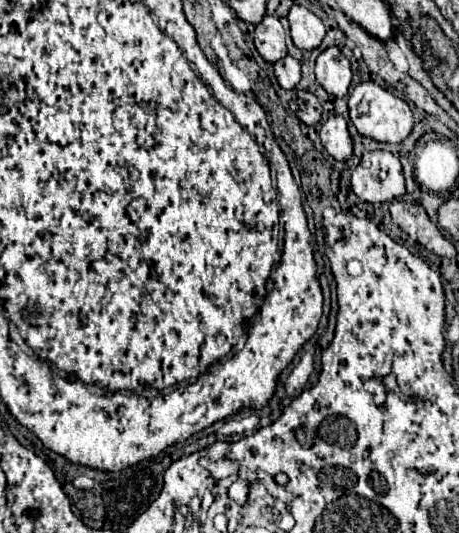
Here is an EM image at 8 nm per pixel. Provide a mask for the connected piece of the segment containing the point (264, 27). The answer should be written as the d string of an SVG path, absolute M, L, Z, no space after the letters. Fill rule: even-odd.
M265 16L257 26L253 34L253 44L257 52L261 54L263 60L267 62L277 62L283 56L287 56L287 46L285 46L285 30L281 22L275 16Z

